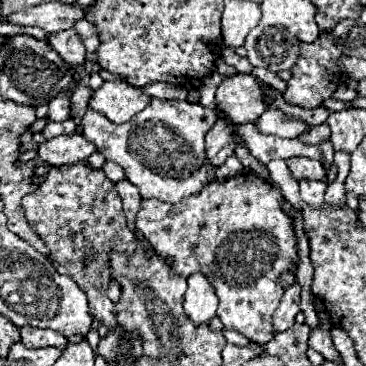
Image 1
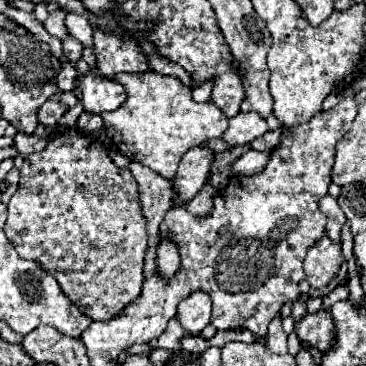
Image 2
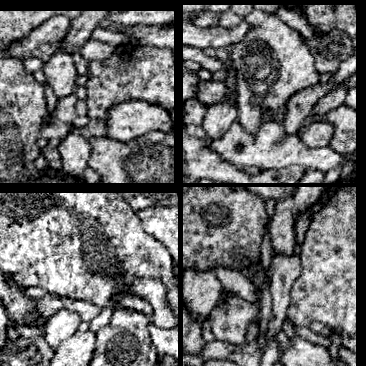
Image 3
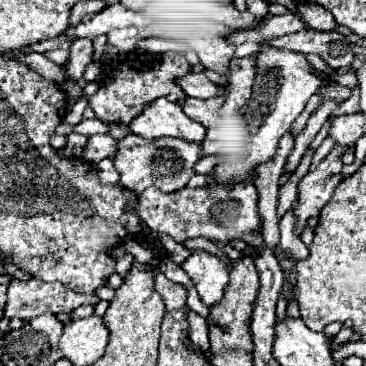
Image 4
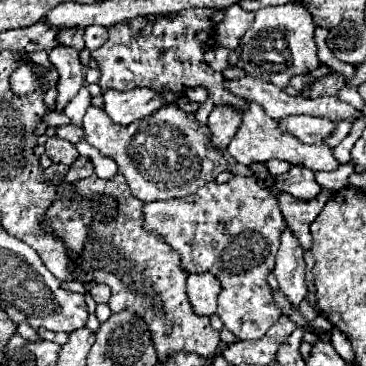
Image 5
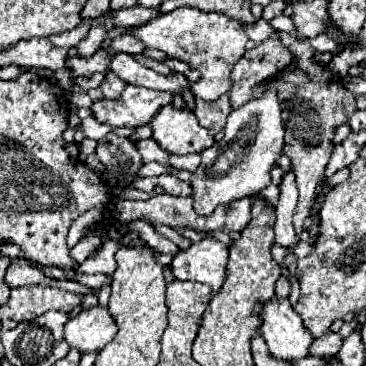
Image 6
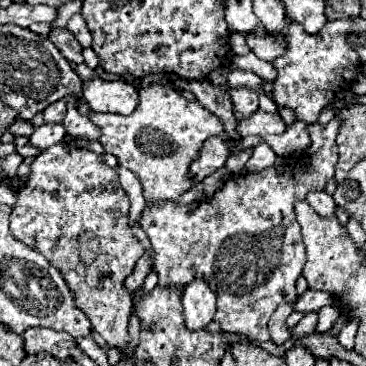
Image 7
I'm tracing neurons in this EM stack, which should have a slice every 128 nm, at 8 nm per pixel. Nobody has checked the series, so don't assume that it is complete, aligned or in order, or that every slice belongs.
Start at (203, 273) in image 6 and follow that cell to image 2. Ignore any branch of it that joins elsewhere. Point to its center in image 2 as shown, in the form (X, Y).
(194, 314)

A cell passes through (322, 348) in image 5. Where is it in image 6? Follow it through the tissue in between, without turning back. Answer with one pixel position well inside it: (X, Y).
(283, 329)

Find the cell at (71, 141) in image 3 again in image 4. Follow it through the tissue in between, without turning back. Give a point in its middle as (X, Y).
(98, 147)

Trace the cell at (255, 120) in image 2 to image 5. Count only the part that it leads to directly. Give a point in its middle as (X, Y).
(310, 130)

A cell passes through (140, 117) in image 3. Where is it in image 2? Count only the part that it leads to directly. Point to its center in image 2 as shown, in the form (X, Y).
(100, 94)

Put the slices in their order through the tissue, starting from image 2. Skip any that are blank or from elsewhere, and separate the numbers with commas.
2, 7, 1, 5, 3, 4, 6

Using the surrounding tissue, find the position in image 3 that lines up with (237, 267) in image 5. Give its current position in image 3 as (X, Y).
(227, 270)

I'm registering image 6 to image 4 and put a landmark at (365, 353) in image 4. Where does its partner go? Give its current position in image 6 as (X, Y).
(365, 353)

